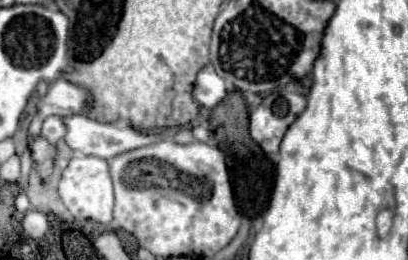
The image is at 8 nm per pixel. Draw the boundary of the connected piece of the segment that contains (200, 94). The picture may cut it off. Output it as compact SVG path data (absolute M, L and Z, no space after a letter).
M213 65L201 67L201 71L197 73L197 79L195 79L195 85L191 89L193 101L197 105L201 105L201 107L213 109L225 95L227 95L227 85L217 75L217 71L213 69Z

